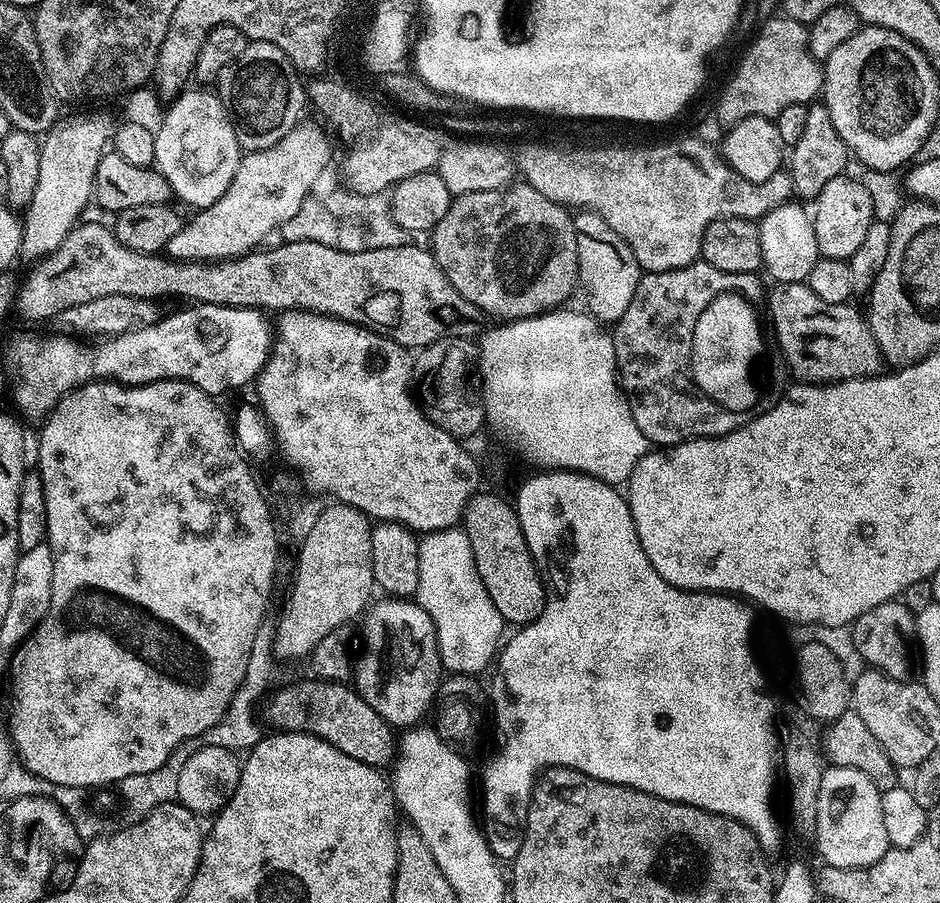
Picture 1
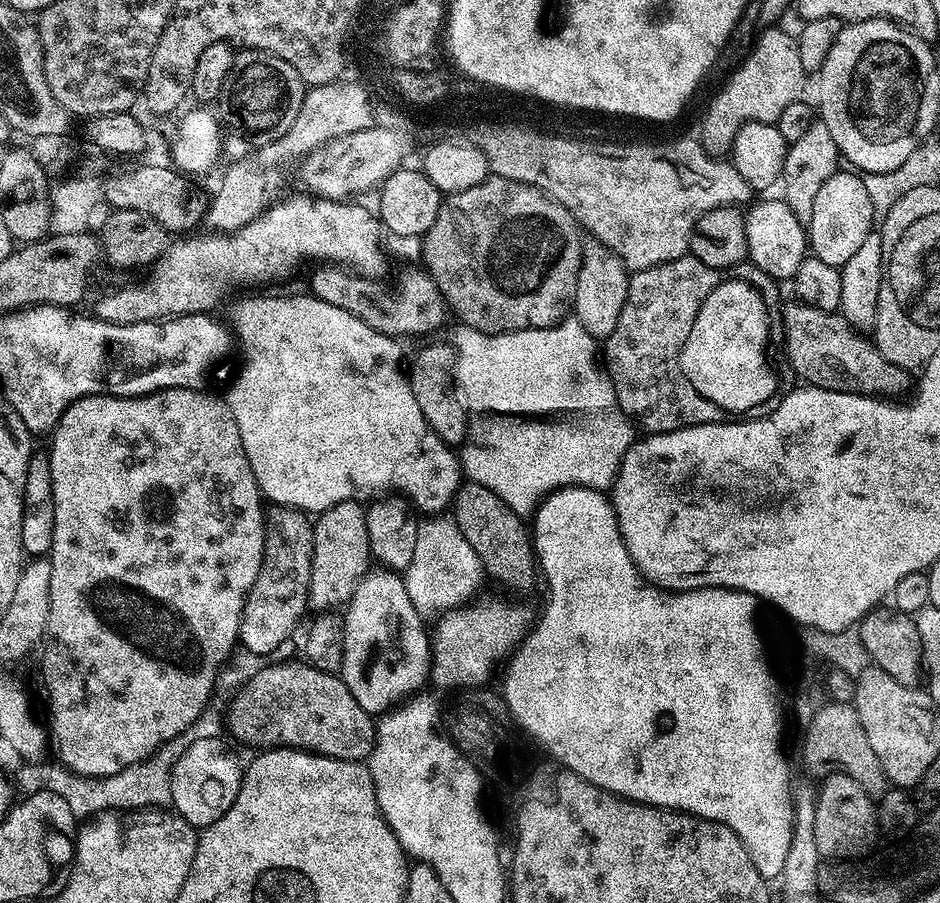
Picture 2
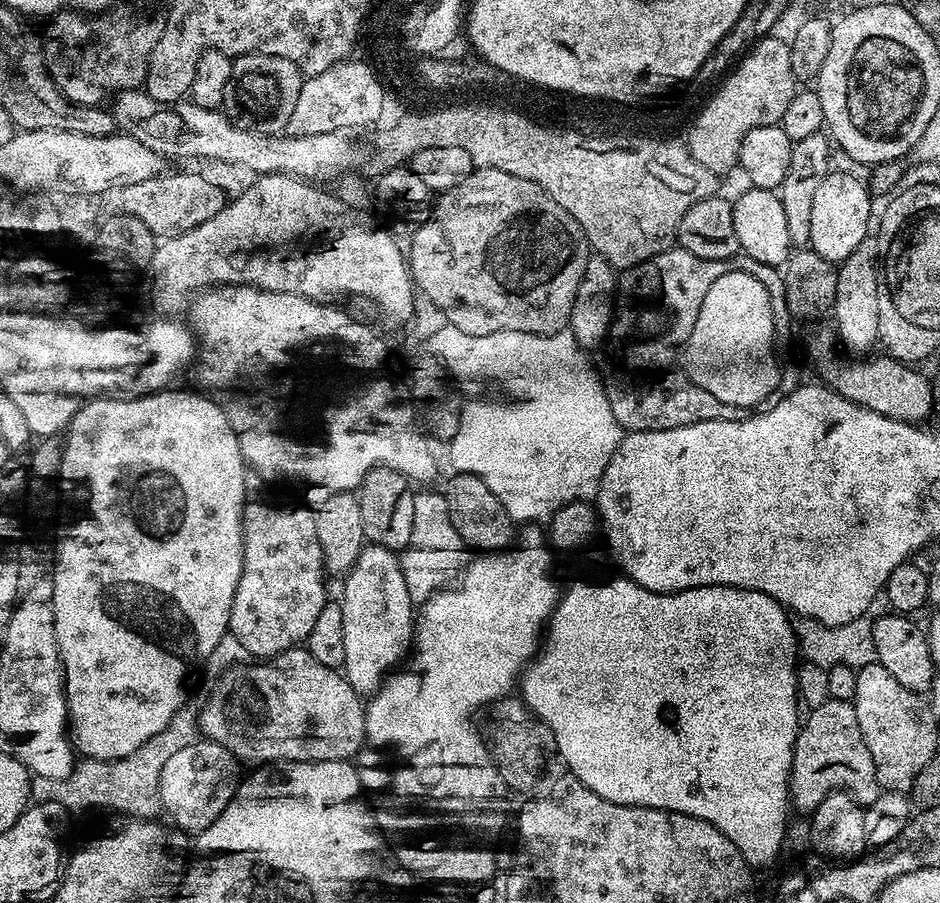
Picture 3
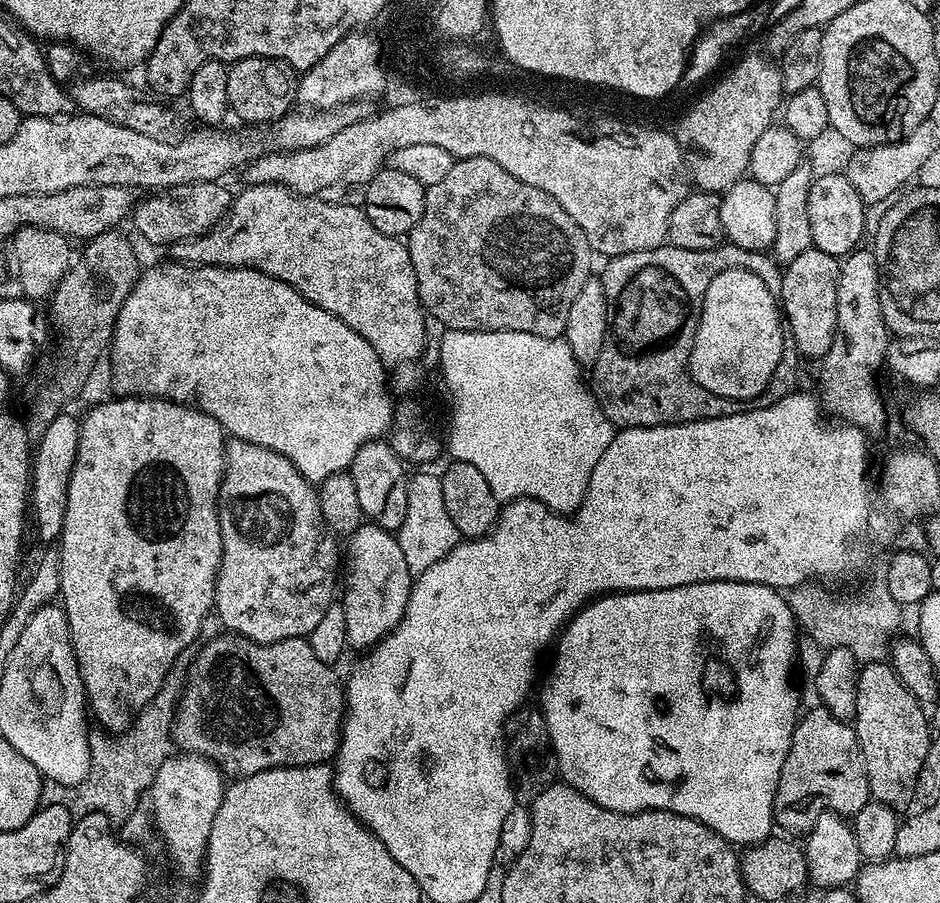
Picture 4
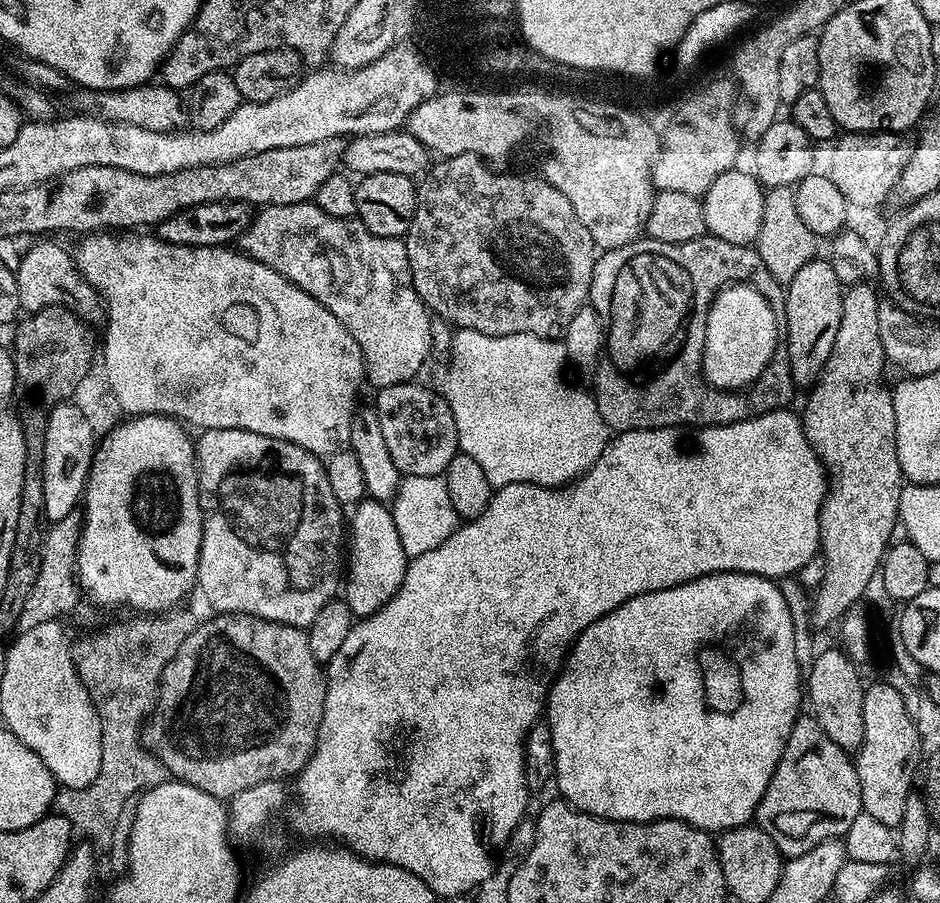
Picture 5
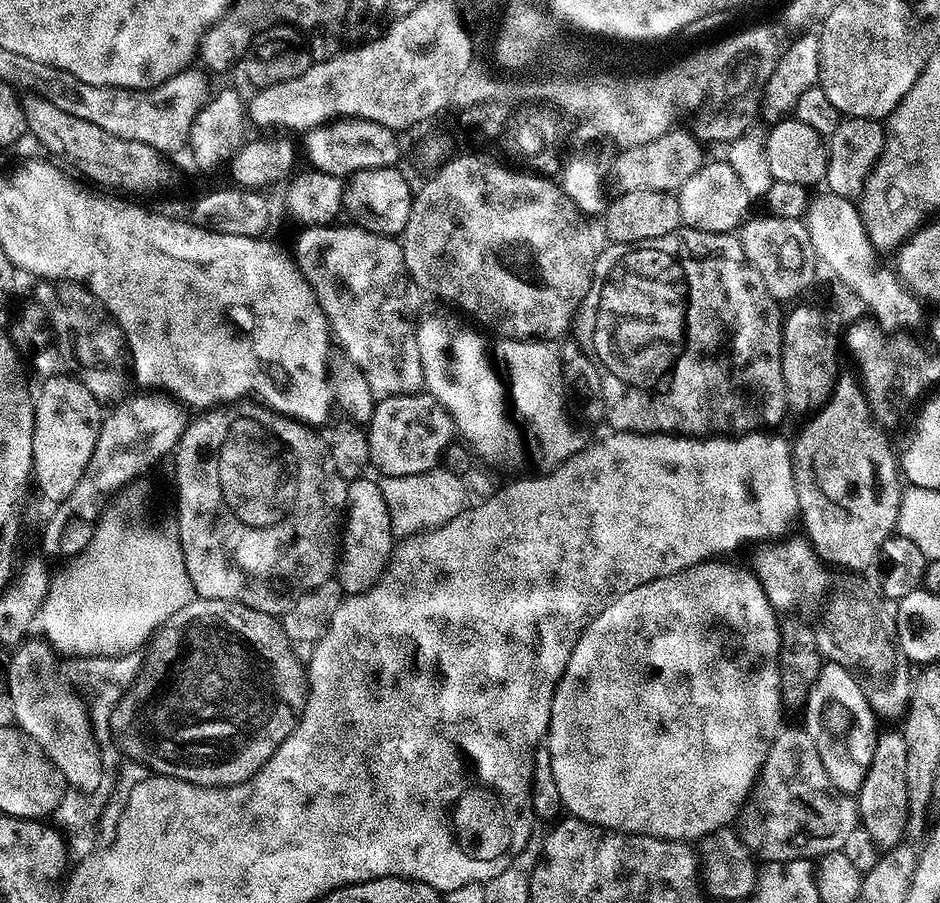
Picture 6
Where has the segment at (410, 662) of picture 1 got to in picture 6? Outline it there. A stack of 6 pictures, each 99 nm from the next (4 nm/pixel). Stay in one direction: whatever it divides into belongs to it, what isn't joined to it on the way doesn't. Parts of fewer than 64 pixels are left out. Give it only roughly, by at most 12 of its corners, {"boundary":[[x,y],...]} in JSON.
{"boundary":[[374,479],[349,483],[338,579],[367,592],[392,561],[386,498]]}

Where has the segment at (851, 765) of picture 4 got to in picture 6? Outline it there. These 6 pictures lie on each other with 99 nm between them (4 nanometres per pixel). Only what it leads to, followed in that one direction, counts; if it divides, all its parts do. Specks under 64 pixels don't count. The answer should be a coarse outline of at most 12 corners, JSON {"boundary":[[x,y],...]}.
{"boundary":[[781,727],[740,810],[764,862],[844,849],[857,801]]}

